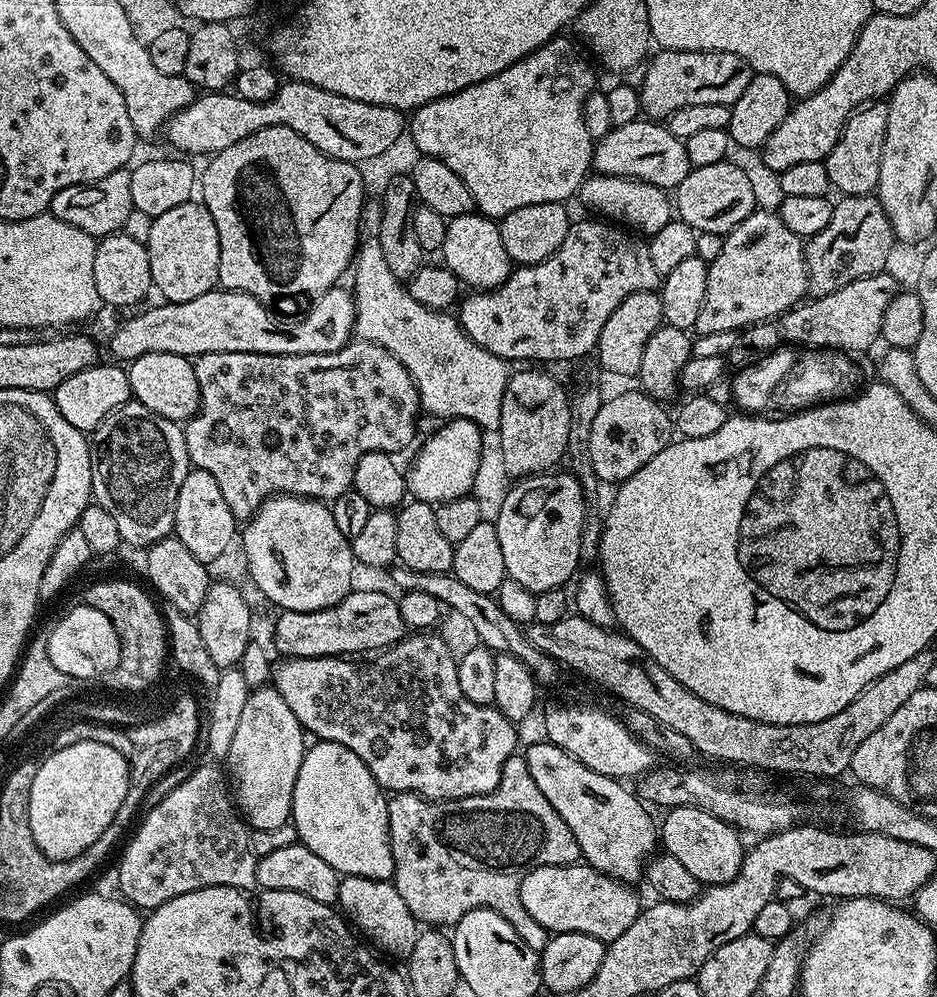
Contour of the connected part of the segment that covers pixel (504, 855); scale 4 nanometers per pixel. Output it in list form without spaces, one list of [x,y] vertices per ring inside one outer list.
[[[512,755],[506,766],[502,766],[502,778],[490,794],[461,800],[428,800],[413,792],[395,793],[388,801],[388,829],[392,835],[396,889],[421,925],[455,926],[470,910],[489,908],[502,914],[502,918],[518,930],[518,938],[522,938],[530,950],[538,953],[543,950],[550,934],[538,926],[526,906],[522,906],[522,882],[530,870],[575,864],[581,855],[574,834],[570,834],[570,826],[562,822],[562,814],[558,814],[558,810],[546,802],[546,794],[538,790],[523,755]]]

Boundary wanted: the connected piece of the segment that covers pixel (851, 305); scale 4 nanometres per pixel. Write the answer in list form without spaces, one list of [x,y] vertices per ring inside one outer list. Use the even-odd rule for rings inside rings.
[[[883,271],[876,276],[858,278],[858,282],[850,282],[850,286],[834,290],[834,294],[805,299],[777,320],[751,324],[737,335],[734,346],[730,346],[727,367],[739,370],[763,360],[768,353],[776,351],[781,341],[788,346],[822,348],[845,354],[866,351],[872,343],[880,340],[882,318],[898,291],[895,278],[888,275],[887,271]],[[780,336],[784,340],[780,340]]]

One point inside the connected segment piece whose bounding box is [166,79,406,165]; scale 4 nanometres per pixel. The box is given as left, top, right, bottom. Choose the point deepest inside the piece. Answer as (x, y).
(344, 129)

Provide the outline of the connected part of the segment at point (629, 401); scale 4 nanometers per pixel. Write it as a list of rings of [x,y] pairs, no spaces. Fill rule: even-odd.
[[[643,390],[620,392],[603,401],[590,433],[590,459],[594,471],[605,485],[619,486],[626,478],[638,474],[654,454],[674,439],[674,420],[661,401],[653,400]]]

